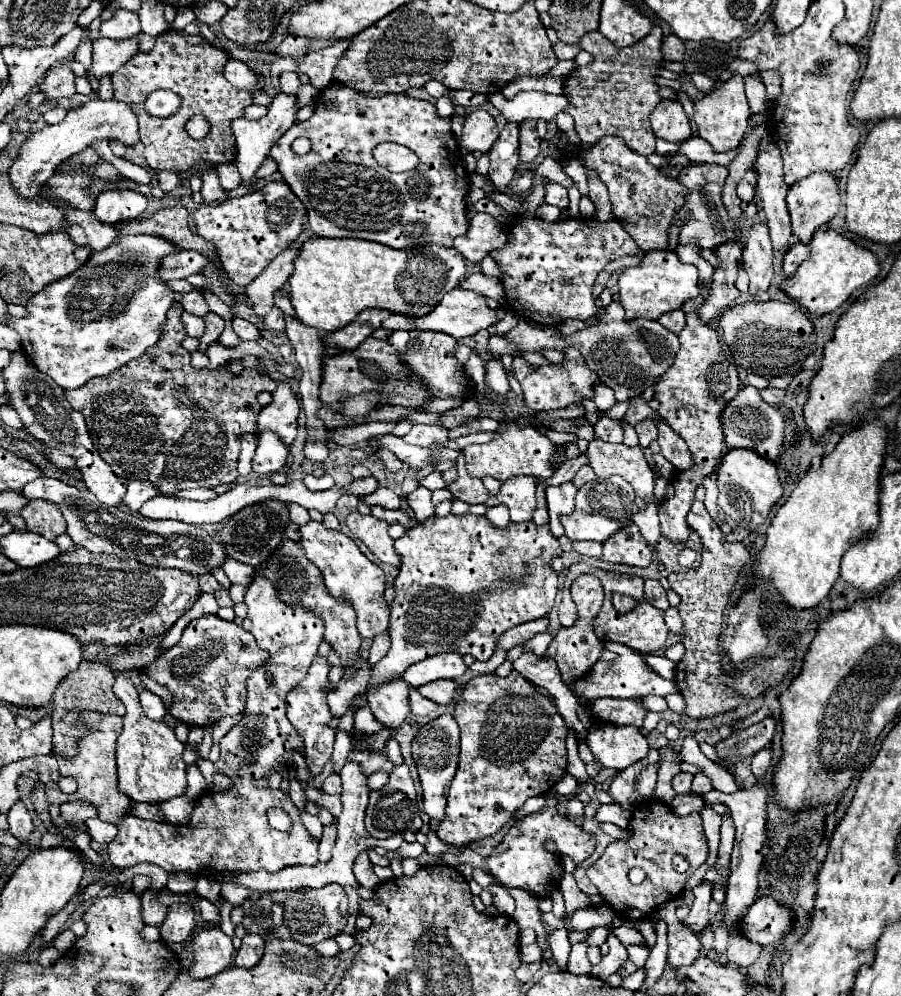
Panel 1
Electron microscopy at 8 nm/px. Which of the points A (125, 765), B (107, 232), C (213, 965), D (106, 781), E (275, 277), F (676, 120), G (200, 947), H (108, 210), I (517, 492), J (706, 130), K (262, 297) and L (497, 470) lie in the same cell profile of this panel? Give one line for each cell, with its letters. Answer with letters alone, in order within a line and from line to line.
A
B
C G
D
E K
F
H
I
J
L

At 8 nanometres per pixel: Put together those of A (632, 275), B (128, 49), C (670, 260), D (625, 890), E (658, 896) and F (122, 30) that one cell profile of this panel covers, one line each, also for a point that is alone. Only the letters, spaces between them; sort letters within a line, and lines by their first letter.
A C
B
D E
F

